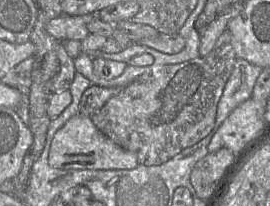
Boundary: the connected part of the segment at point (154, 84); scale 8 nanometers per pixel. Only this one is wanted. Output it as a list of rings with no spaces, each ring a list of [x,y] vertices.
[[[225,30],[206,56],[178,64],[157,66],[125,87],[90,86],[81,97],[78,113],[91,117],[95,126],[104,135],[125,150],[134,153],[140,165],[161,165],[183,149],[198,143],[212,131],[218,103],[233,71],[235,60],[231,34]]]

